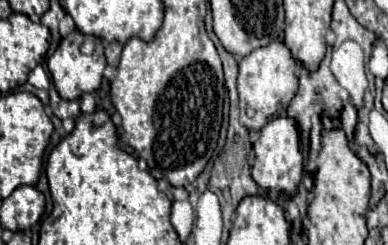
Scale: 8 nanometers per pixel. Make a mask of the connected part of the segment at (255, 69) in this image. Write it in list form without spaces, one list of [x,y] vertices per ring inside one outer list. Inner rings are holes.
[[[275,41],[239,61],[239,109],[241,109],[241,125],[249,131],[261,131],[265,123],[271,119],[285,115],[287,105],[295,97],[297,91],[297,61],[291,51],[283,45],[283,41]]]

